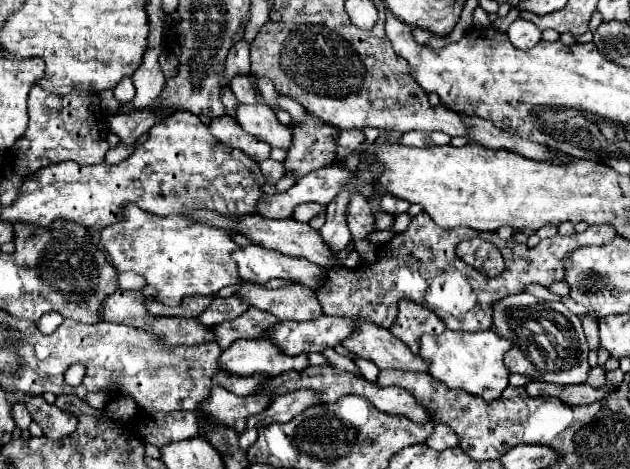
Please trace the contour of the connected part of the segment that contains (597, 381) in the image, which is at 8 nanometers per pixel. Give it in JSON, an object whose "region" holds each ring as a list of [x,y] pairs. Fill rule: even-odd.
{"region":[[[594,367],[592,371],[590,371],[590,375],[588,375],[588,385],[592,385],[592,387],[602,387],[602,385],[606,385],[606,377],[604,377],[604,367]]]}

